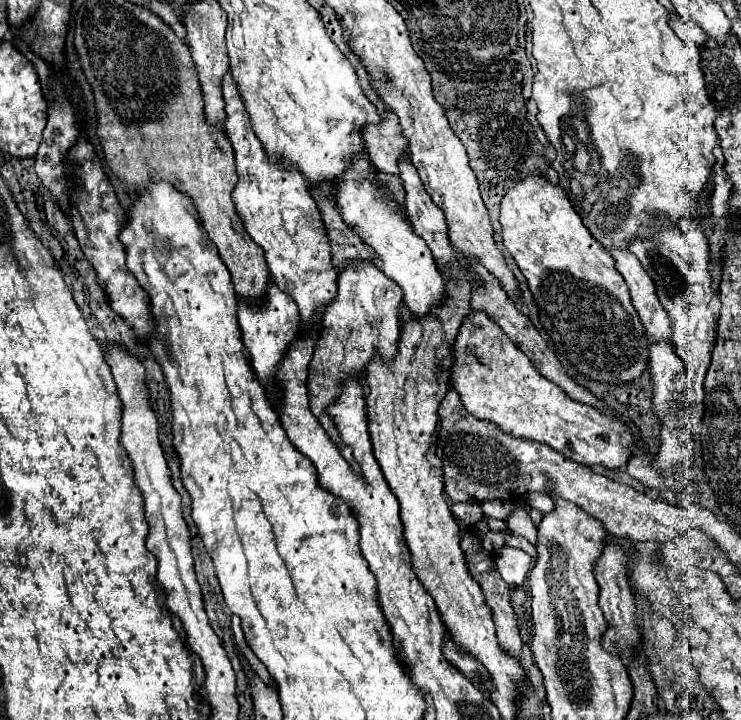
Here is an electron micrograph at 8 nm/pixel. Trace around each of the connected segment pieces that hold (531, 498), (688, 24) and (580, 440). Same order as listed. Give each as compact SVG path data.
M535 491L535 493L529 493L525 499L527 499L527 503L529 503L533 509L539 509L541 513L553 509L553 501L547 501L547 493Z
M675 13L673 17L671 17L671 27L675 29L675 33L687 43L687 45L697 45L697 47L701 47L701 43L705 41L705 31L697 25L697 23L693 23L693 21L681 21L681 15L679 13Z
M471 311L451 347L453 363L449 367L449 385L459 393L463 407L477 419L495 421L507 433L547 443L561 455L583 463L603 467L625 467L633 435L617 419L597 409L571 401L561 387L547 381L521 349L497 329L495 321L481 311Z

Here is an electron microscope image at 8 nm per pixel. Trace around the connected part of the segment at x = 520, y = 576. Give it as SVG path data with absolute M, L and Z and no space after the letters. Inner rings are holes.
M503 547L499 553L497 553L497 569L503 577L503 581L509 585L509 587L519 587L523 585L529 569L533 567L533 559L519 551L519 549L513 549L513 547Z

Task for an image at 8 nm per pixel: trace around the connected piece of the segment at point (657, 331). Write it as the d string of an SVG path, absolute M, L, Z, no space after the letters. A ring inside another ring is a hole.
M617 251L611 255L615 259L617 271L623 275L629 287L631 301L645 327L647 341L649 343L671 343L673 321L669 319L669 313L659 301L655 293L655 283L649 277L649 273L641 267L641 263L631 251Z

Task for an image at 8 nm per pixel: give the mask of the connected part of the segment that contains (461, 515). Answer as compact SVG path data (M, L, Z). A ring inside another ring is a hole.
M453 503L451 511L465 527L473 527L477 521L483 519L483 511L479 503Z

